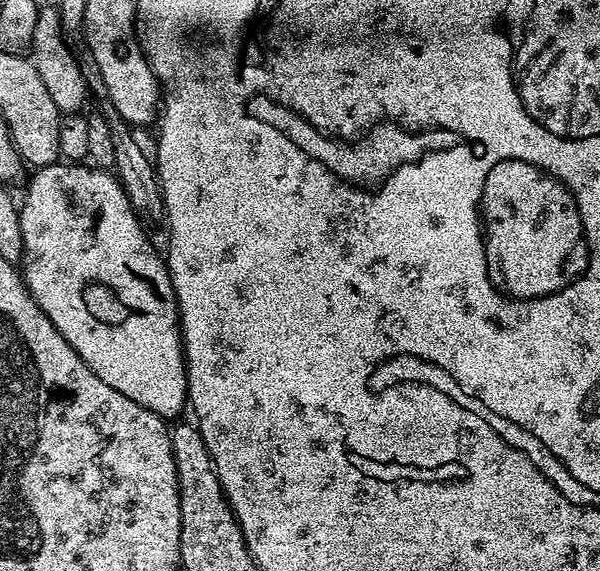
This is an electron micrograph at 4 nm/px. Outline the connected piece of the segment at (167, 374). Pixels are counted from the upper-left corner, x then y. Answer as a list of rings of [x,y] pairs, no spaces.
[[[56,163],[36,168],[27,185],[27,194],[19,205],[19,222],[21,223],[21,239],[23,240],[23,256],[21,258],[21,276],[23,284],[31,293],[36,303],[45,311],[45,315],[61,331],[61,335],[81,355],[81,359],[101,379],[101,383],[109,383],[113,391],[121,391],[125,399],[133,399],[133,403],[141,403],[149,411],[164,419],[175,419],[185,409],[187,400],[187,362],[183,356],[183,334],[179,328],[179,304],[175,302],[175,292],[171,286],[171,276],[167,274],[167,262],[157,250],[151,246],[147,233],[143,230],[144,222],[131,208],[121,182],[114,172],[92,167],[87,163]]]

